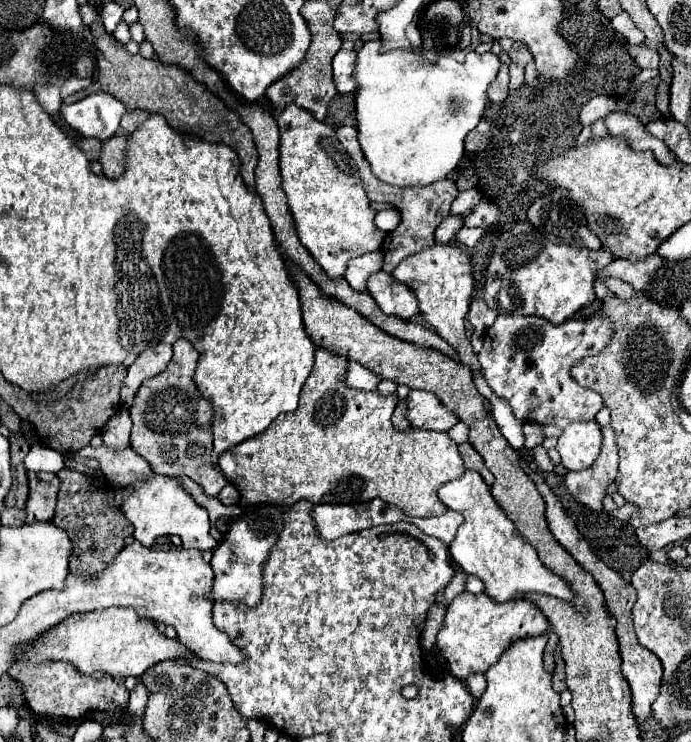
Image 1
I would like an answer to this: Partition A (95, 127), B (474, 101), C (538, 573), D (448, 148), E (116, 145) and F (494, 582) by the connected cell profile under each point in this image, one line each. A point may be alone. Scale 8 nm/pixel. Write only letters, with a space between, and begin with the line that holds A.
A
B D
C F
E

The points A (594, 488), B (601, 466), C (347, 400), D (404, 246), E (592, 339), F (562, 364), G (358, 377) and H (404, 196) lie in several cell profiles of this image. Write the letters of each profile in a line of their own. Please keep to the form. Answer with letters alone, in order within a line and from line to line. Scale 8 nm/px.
A B
C
D H
E F
G

